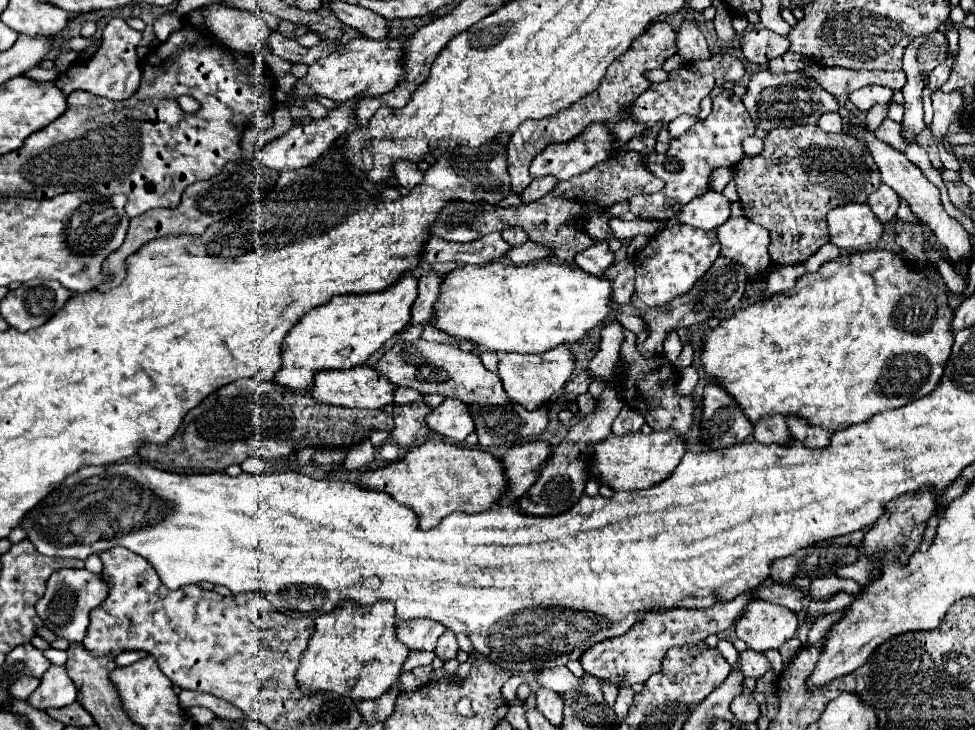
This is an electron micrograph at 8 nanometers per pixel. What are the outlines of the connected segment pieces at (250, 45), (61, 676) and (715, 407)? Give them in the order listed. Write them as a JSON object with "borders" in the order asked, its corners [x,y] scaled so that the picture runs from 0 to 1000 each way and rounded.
{"borders":[[[[214,5],[210,8],[208,22],[210,22],[210,36],[231,63],[256,77],[265,77],[263,64],[268,63],[278,47],[276,36],[259,16],[249,16],[227,5]]],[[[52,912],[44,929],[40,942],[30,953],[30,964],[38,973],[48,973],[48,970],[61,970],[77,962],[79,956],[79,940],[77,934],[69,926],[69,918],[65,912]]],[[[729,523],[723,529],[723,545],[721,545],[721,575],[719,575],[719,586],[721,586],[721,605],[727,608],[727,614],[744,614],[756,605],[762,605],[768,595],[770,595],[770,575],[764,570],[764,564],[760,562],[760,556],[754,551],[752,542],[746,542],[748,537],[744,532],[737,529],[737,523]]]]}

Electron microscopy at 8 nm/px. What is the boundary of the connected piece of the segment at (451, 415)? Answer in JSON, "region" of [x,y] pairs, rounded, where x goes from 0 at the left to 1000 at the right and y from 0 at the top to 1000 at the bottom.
{"region":[[[456,545],[456,551],[438,570],[438,581],[444,592],[465,600],[467,605],[475,605],[487,589],[483,559],[467,545]]]}

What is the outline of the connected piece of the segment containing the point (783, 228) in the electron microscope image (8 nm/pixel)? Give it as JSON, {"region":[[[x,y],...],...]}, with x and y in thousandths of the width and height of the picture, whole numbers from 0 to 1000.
{"region":[[[815,173],[815,175],[795,175],[787,184],[787,189],[783,189],[785,195],[785,203],[781,211],[776,214],[764,214],[756,227],[754,227],[754,252],[756,252],[756,263],[758,263],[758,271],[760,271],[760,279],[762,279],[762,296],[768,299],[770,304],[774,307],[781,307],[783,312],[787,312],[791,318],[791,351],[795,351],[795,362],[801,362],[801,364],[807,364],[807,362],[822,362],[826,359],[832,348],[836,348],[844,334],[850,332],[850,312],[848,312],[848,290],[856,282],[863,282],[863,279],[869,279],[869,277],[887,277],[889,268],[893,263],[897,263],[897,258],[902,258],[904,247],[902,247],[902,233],[897,230],[897,222],[893,216],[893,211],[889,208],[889,203],[885,203],[885,197],[875,189],[873,184],[848,184],[844,181],[840,173]]]}

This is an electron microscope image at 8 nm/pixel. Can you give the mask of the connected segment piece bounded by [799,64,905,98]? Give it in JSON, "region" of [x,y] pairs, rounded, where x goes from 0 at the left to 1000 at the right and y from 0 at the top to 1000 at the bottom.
{"region":[[[832,88],[824,96],[819,96],[824,104],[836,110],[844,123],[852,126],[856,134],[865,129],[873,129],[879,121],[885,121],[889,115],[904,115],[912,121],[926,121],[928,115],[928,99],[873,99],[867,93],[844,93],[844,88]]]}

